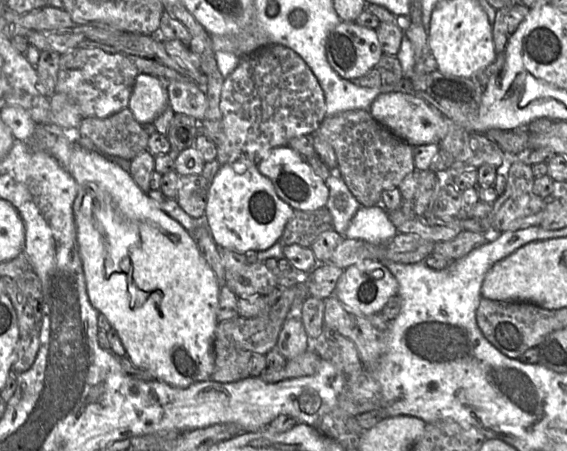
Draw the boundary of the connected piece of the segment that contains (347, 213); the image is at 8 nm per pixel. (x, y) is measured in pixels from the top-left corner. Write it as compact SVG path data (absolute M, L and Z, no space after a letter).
M337 169L331 170L331 173L325 181L329 189L325 208L332 216L333 230L345 237L349 223L361 205L338 175Z

